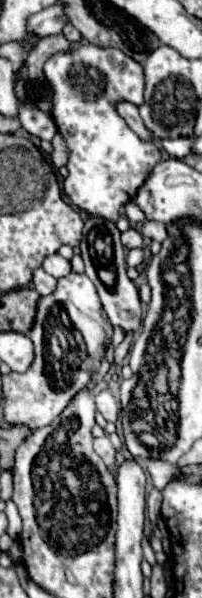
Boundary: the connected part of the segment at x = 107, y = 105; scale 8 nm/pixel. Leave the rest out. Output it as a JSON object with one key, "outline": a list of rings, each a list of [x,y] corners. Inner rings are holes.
{"outline":[[[87,44],[77,50],[51,56],[45,62],[45,76],[53,88],[53,120],[71,150],[67,162],[69,176],[63,182],[63,190],[69,196],[69,200],[83,212],[115,222],[119,218],[119,208],[137,194],[137,188],[141,188],[141,184],[147,180],[153,166],[161,160],[157,144],[141,140],[125,124],[125,120],[117,116],[115,110],[115,104],[119,100],[129,100],[137,106],[141,104],[143,86],[145,86],[143,66],[135,62],[131,56],[123,54],[119,48],[101,48],[101,46]]]}

